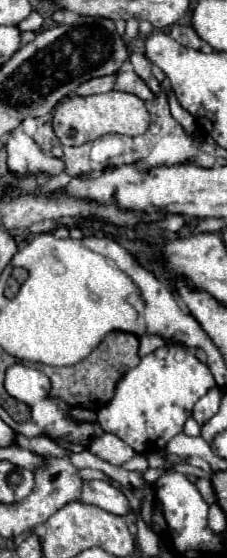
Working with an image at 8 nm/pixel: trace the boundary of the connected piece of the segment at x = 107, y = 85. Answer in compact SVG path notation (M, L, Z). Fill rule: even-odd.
M100 76L100 78L92 78L88 82L84 82L76 94L80 96L90 96L90 94L104 94L104 92L110 92L114 90L114 82L116 82L116 76Z

